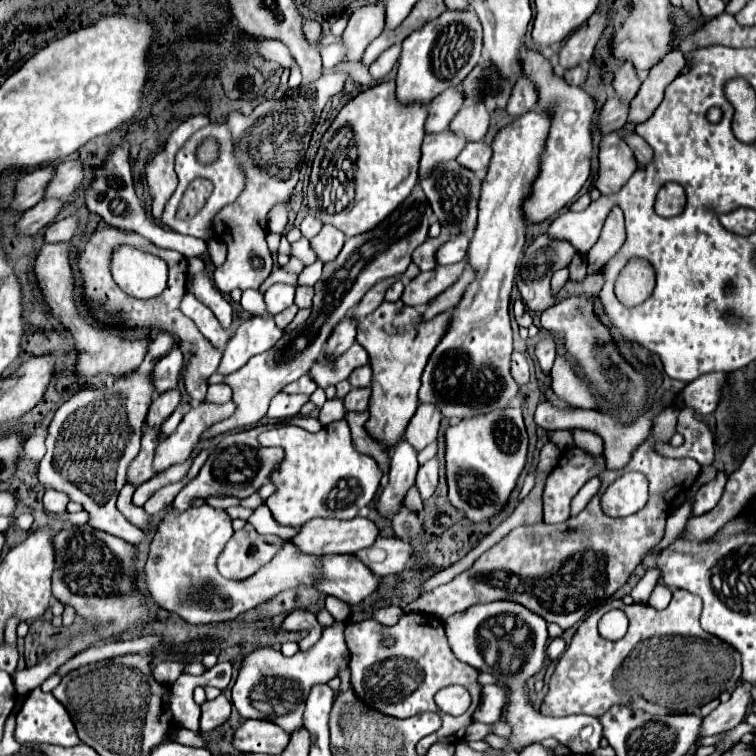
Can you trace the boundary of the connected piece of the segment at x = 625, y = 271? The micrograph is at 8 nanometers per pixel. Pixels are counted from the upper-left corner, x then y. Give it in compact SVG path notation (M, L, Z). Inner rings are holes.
M633 258L620 271L614 293L622 305L634 307L652 295L654 285L656 285L656 275L650 263L644 259Z

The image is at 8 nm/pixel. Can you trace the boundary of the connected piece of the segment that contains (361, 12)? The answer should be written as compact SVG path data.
M384 1L368 3L358 7L348 21L344 31L344 45L348 47L348 61L360 61L364 49L382 33L384 29Z

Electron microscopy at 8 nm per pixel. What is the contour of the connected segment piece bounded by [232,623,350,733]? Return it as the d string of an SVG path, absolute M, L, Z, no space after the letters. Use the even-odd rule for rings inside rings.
M334 623L322 631L322 637L310 651L298 651L292 657L284 657L280 651L272 647L260 647L248 655L244 655L242 665L238 669L238 679L232 687L232 703L238 709L238 713L244 719L268 719L276 725L280 725L284 731L294 733L296 729L302 727L302 713L304 713L304 703L310 693L310 687L316 683L328 683L332 677L340 673L340 669L346 669L348 663L346 659L350 657L346 641L344 641L344 623Z

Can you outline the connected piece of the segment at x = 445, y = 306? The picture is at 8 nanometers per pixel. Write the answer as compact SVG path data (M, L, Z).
M466 269L454 285L450 285L444 293L440 293L440 297L436 297L436 299L428 305L428 309L422 313L422 317L424 317L426 321L430 321L430 319L436 317L438 313L444 313L444 311L452 309L452 307L460 301L460 295L464 293L464 289L466 289L468 281L472 281L472 277L474 277L472 269Z

